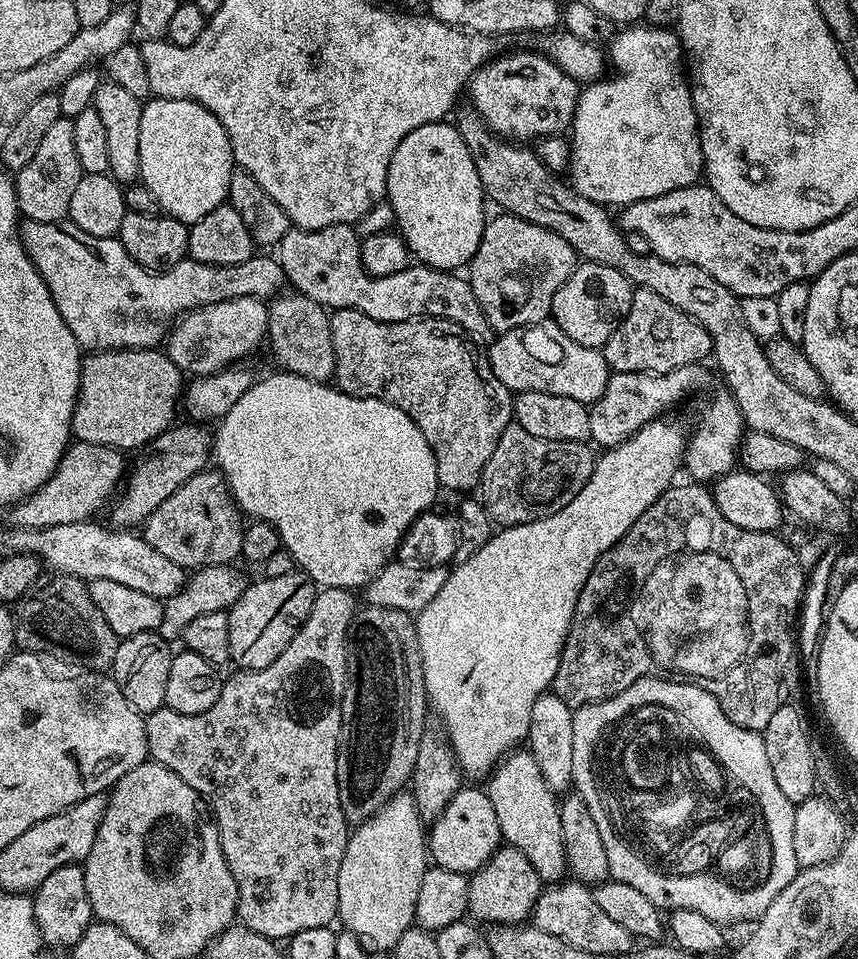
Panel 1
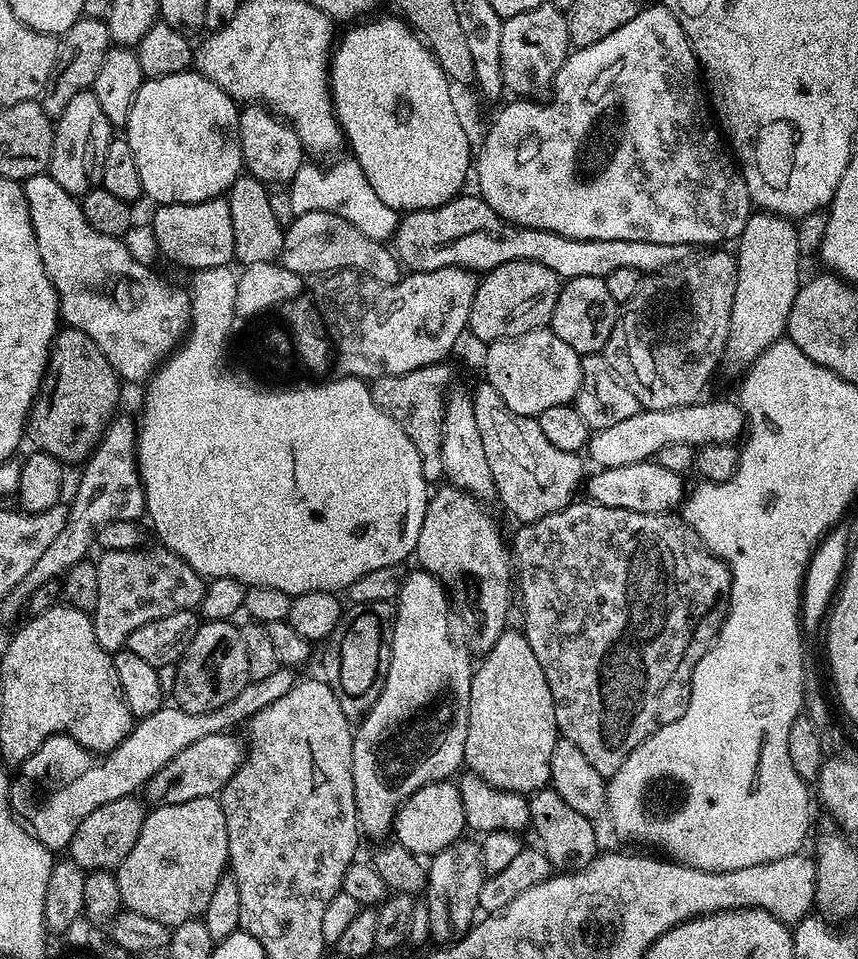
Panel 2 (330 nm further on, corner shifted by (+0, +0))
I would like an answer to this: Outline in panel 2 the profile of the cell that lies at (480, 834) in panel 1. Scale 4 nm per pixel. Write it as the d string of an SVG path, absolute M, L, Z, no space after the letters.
M451 779L438 780L422 786L406 798L396 812L394 821L395 843L406 846L418 858L431 858L465 835L464 811L460 789Z

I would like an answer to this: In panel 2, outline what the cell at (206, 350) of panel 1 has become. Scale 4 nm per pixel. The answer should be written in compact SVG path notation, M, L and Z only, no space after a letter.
M33 174L23 181L30 222L42 254L42 266L60 300L60 318L69 328L82 330L98 342L98 350L106 354L110 366L121 381L147 381L162 361L183 341L192 318L192 297L180 288L171 288L162 277L155 276L140 260L132 257L121 239L107 236L90 226L80 209L80 200L70 195L47 174Z

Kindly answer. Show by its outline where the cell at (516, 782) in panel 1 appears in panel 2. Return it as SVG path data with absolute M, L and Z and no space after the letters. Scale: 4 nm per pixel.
M505 629L498 641L473 671L470 682L470 710L464 747L464 764L471 775L490 782L498 790L531 794L545 787L550 781L550 754L558 739L554 718L554 702L550 698L550 686L546 686L545 674L530 644L521 631Z

